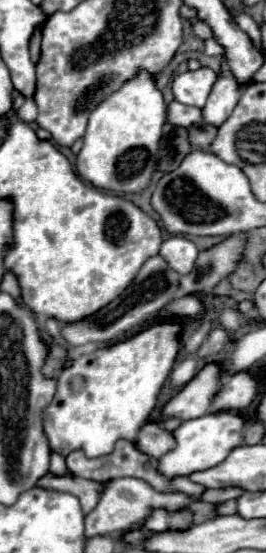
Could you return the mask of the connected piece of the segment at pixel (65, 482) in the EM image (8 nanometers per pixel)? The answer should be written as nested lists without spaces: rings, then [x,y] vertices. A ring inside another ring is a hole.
[[[43,476],[39,480],[41,488],[49,488],[49,490],[63,490],[63,492],[71,492],[81,500],[81,508],[83,514],[89,514],[89,510],[93,510],[93,506],[97,504],[97,498],[101,496],[101,490],[105,484],[99,482],[89,482],[77,476]]]

